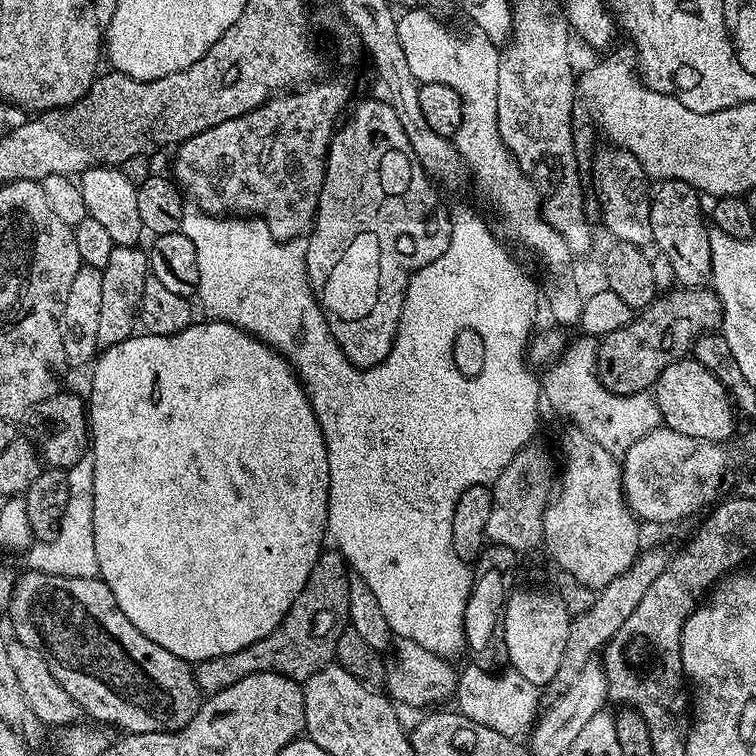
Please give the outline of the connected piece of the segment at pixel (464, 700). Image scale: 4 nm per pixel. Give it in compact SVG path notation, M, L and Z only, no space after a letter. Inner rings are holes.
M469 663L465 672L459 673L459 683L454 695L458 711L474 722L482 722L482 726L490 726L490 730L498 730L498 734L519 737L519 732L527 733L535 725L541 711L541 689L527 678L522 678L514 670L501 670L497 673L482 670L478 665Z

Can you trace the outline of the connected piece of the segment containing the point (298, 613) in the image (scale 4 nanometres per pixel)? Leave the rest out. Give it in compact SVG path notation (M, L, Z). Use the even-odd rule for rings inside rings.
M321 551L318 562L314 562L314 570L310 570L308 585L304 587L302 594L298 594L298 598L294 598L294 606L286 610L286 618L282 618L282 622L278 622L278 626L274 626L274 630L270 630L266 638L234 654L222 654L218 658L202 660L195 665L196 685L205 697L226 690L226 686L234 686L234 682L242 682L242 678L250 678L250 674L263 672L282 674L291 680L303 682L335 661L338 638L349 627L350 569L341 552L328 551Z

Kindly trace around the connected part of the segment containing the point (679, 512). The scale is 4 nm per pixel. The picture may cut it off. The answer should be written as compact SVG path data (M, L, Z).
M667 426L656 427L634 442L622 455L620 477L624 501L641 521L672 524L688 516L703 500L708 500L724 484L728 452L723 443L706 438L690 438Z

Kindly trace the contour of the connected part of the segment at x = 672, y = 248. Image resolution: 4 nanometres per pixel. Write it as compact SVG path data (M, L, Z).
M665 180L655 185L650 206L652 244L665 256L666 267L674 270L681 288L703 288L712 279L709 225L706 212L700 209L701 193L681 180Z

